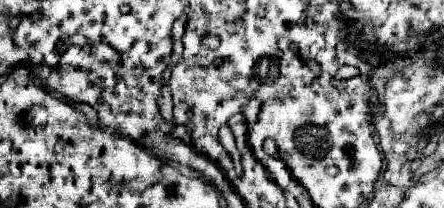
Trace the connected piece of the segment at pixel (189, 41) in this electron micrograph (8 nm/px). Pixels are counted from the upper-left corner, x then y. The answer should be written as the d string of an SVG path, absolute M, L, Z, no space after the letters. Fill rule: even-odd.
M185 34L185 36L183 36L183 46L185 46L185 50L183 50L183 58L199 60L199 56L195 56L195 50L199 50L199 46L201 46L201 42L197 42L197 36L193 36L193 34Z

